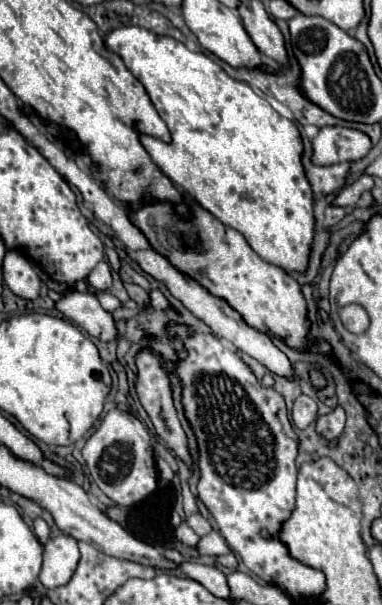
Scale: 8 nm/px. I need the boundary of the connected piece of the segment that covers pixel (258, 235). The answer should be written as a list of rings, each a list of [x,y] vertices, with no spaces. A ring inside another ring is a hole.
[[[121,26],[111,30],[103,42],[107,50],[123,58],[129,72],[145,86],[155,110],[171,132],[169,144],[147,134],[141,134],[139,138],[159,170],[173,180],[175,186],[189,192],[225,226],[241,232],[263,260],[269,260],[285,270],[303,272],[309,262],[315,218],[313,192],[309,192],[309,182],[305,180],[299,160],[303,142],[297,126],[279,116],[265,98],[253,92],[251,86],[231,78],[209,56],[187,50],[185,44],[171,36],[159,36],[141,26]]]

